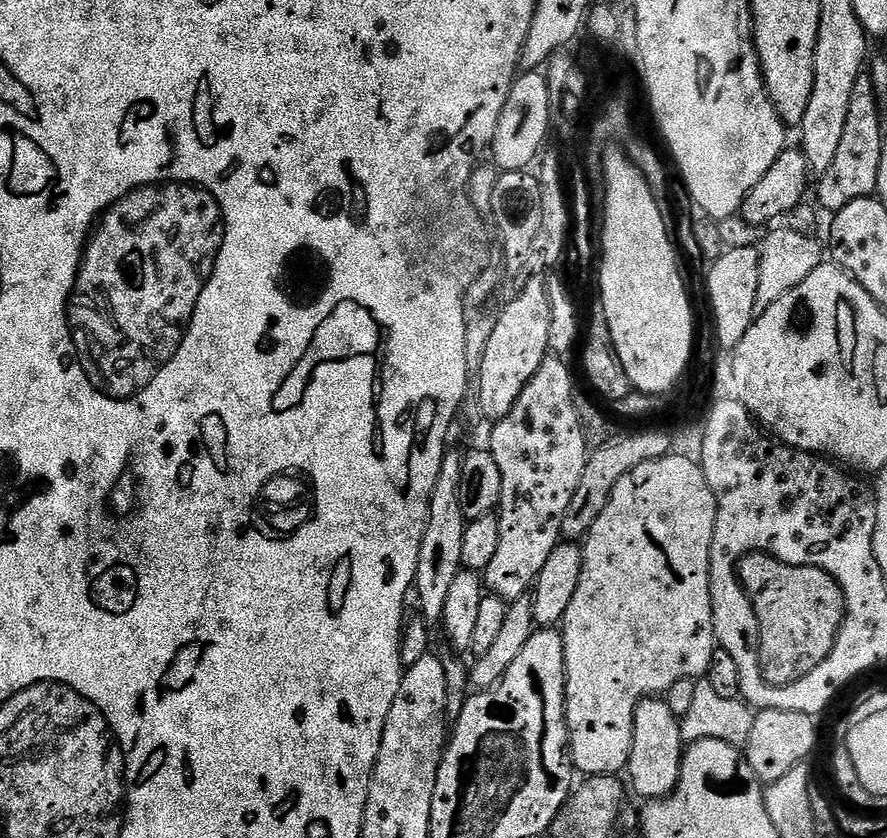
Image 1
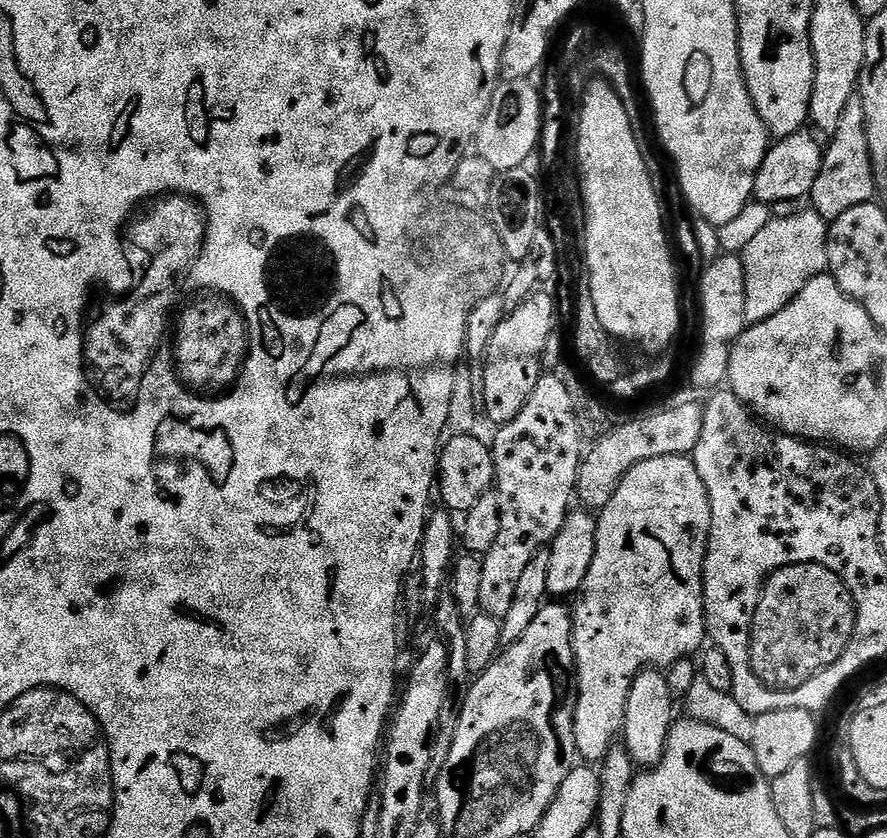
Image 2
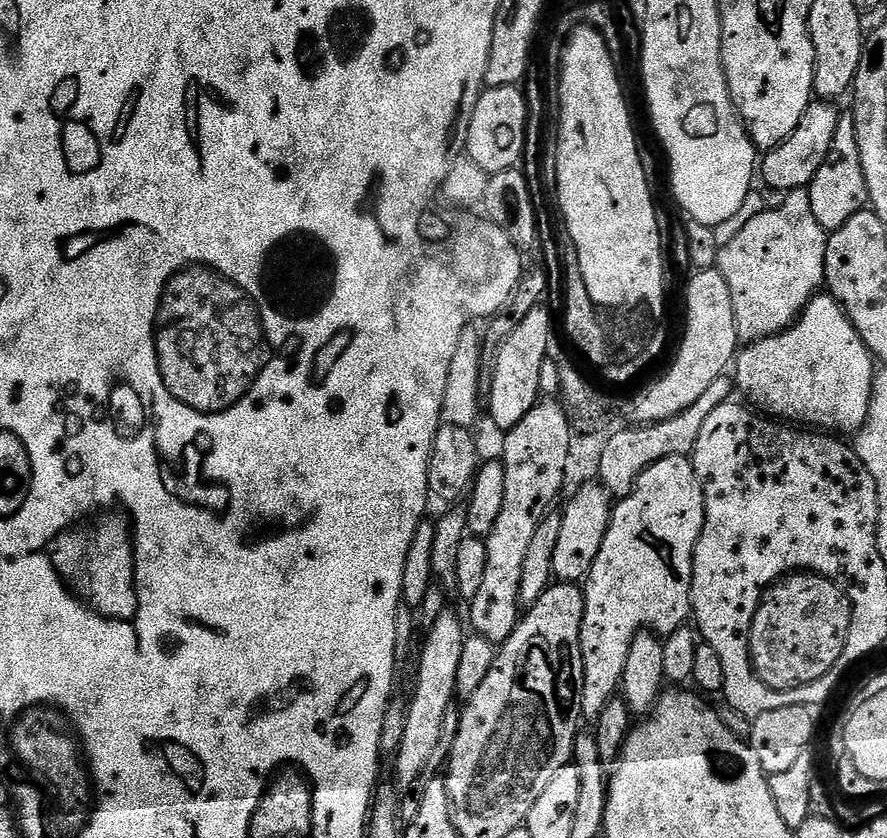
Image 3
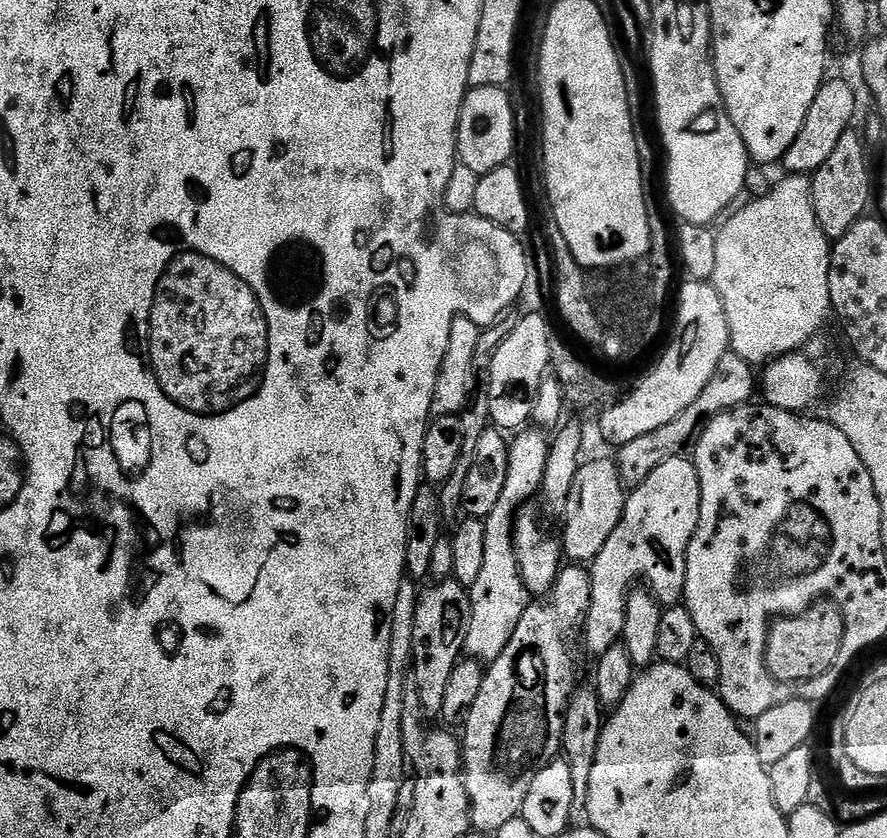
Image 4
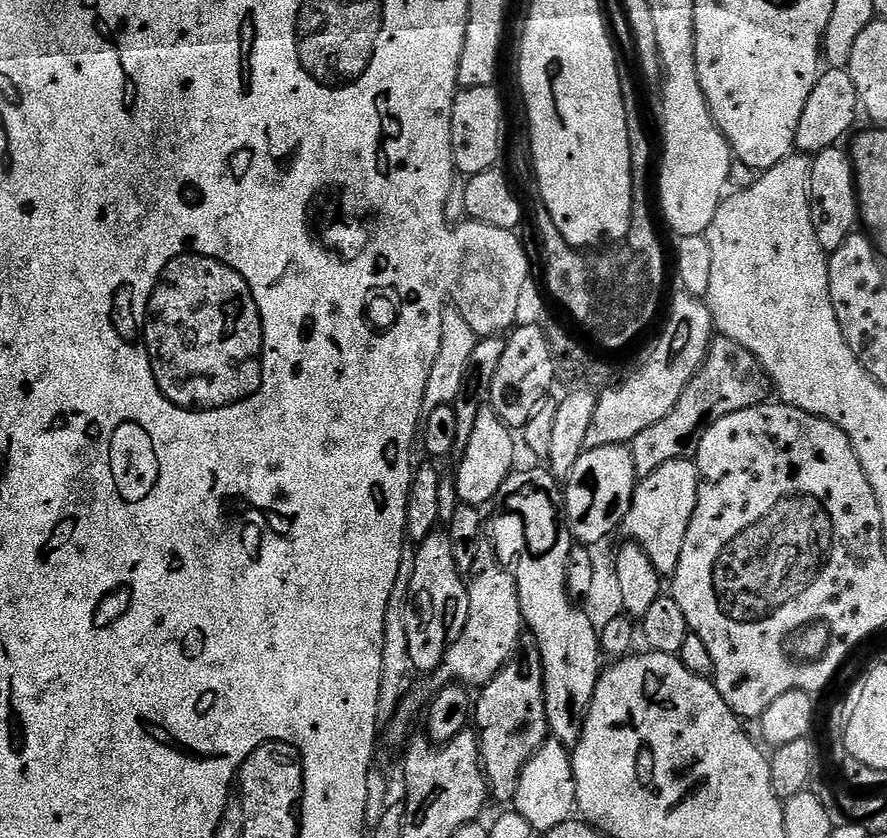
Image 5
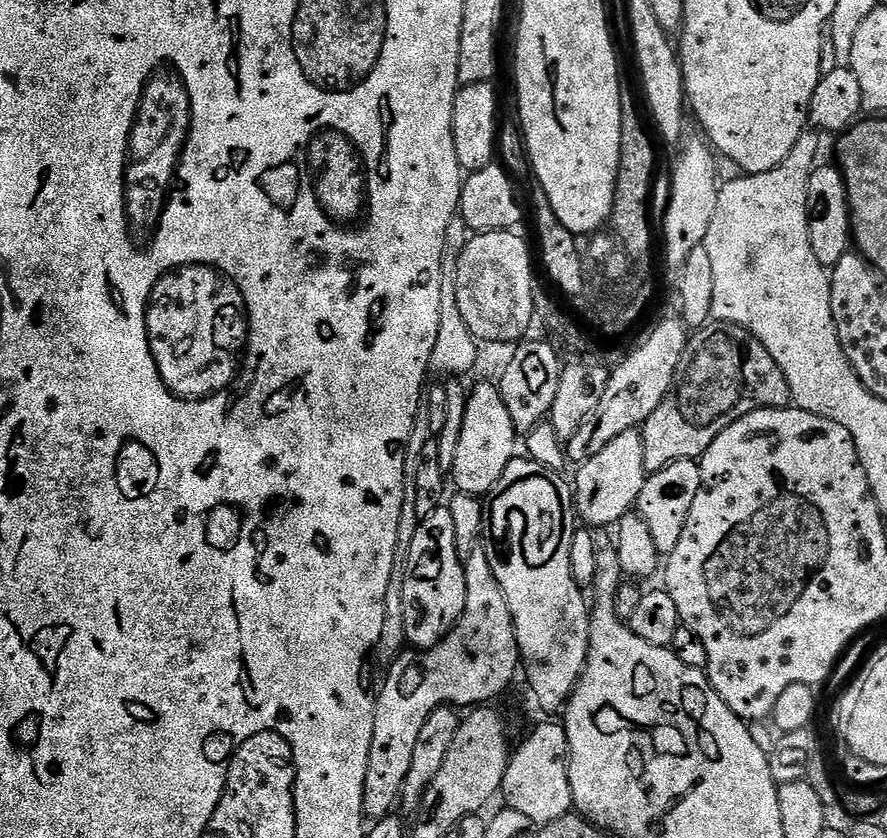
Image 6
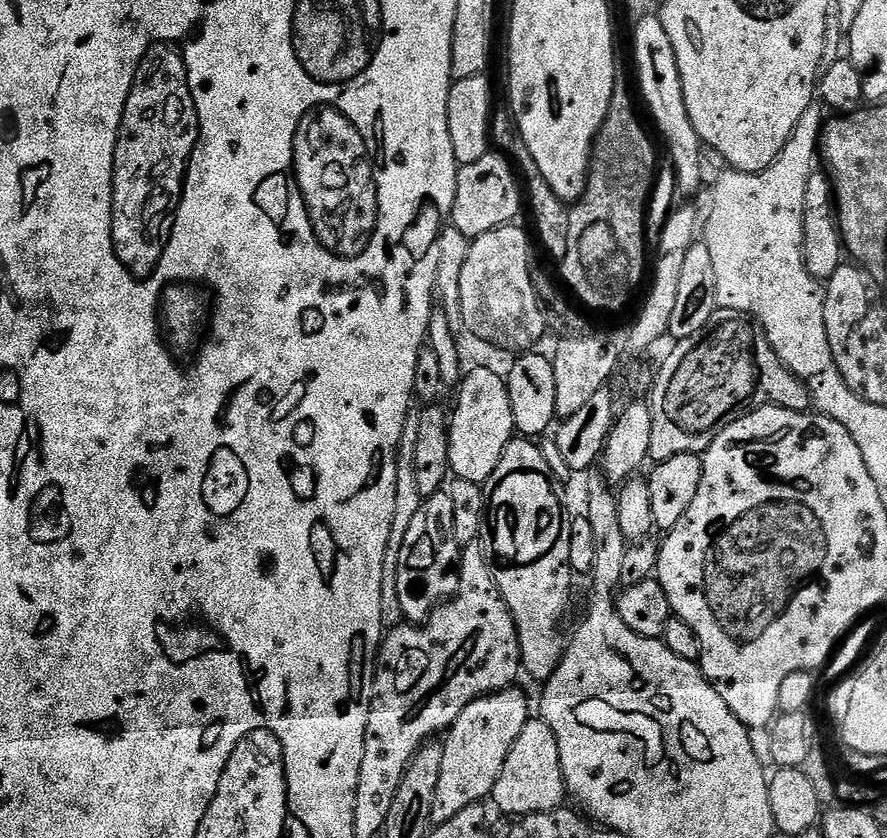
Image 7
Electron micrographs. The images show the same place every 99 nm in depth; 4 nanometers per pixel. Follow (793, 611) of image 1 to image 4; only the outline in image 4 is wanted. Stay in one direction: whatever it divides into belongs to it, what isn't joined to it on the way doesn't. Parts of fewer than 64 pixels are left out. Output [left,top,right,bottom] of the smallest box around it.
[764,601,844,684]

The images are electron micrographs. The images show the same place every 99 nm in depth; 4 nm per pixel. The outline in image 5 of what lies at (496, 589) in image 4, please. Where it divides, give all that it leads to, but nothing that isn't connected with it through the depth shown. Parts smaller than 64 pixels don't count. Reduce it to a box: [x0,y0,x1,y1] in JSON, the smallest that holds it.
[434,539,526,686]

